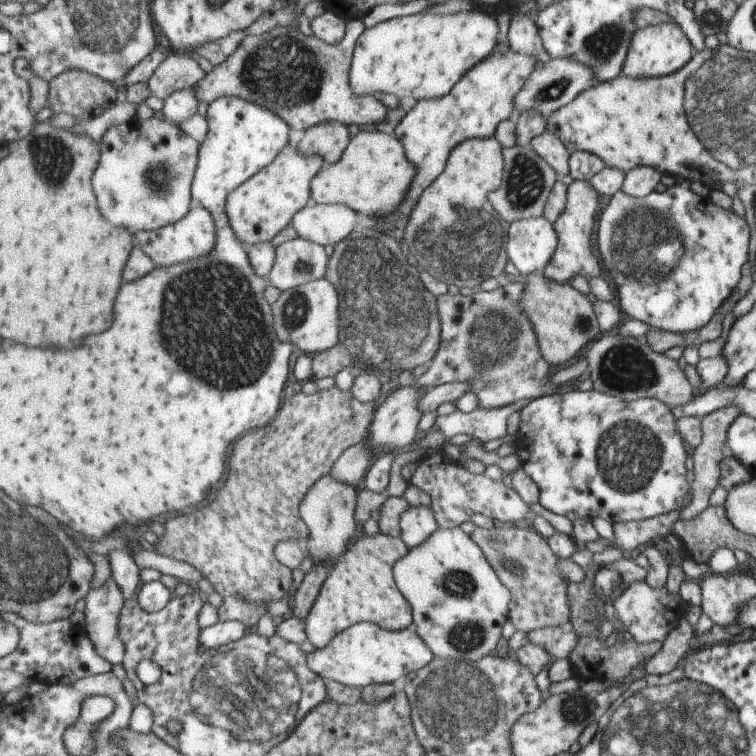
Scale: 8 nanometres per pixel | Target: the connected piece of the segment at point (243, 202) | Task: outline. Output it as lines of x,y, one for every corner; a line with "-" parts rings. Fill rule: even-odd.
298,147
284,148
267,169
240,186
228,199
228,214
239,238
254,246
272,242
294,220
295,214
310,204
310,182
324,165
320,154
304,155

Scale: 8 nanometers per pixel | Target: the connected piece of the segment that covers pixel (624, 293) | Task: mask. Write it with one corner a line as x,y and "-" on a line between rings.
678,179
666,191
652,191
642,198
632,198
622,190
616,192
600,216
596,236
597,248
606,257
604,264
613,285
616,284
622,312
651,328
670,333
686,333
707,326
738,286
742,266
750,260
751,224
733,210
717,206
710,198
693,196
690,179

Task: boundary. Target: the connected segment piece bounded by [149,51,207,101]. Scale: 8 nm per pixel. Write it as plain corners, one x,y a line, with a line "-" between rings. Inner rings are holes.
170,51
166,62
158,68
149,84
153,94
165,101
180,90
195,88
206,76
197,56

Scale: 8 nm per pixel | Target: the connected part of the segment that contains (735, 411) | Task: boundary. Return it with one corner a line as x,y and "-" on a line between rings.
728,406
702,418
702,441
694,450
694,481
689,503
679,512
680,519
689,520
698,517
709,506
711,494
719,485
721,471
719,465
728,454
726,448
726,432
731,423
742,413
737,407

